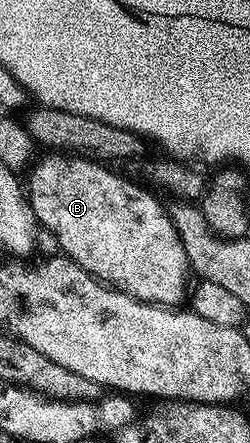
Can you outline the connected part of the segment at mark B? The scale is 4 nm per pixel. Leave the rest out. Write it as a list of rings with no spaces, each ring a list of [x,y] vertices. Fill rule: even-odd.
[[[46,153],[29,168],[28,194],[39,224],[54,234],[61,254],[76,261],[90,275],[118,291],[139,299],[141,303],[157,303],[159,307],[177,308],[188,299],[186,282],[192,279],[190,262],[176,233],[167,208],[138,183],[117,175],[109,166],[81,159],[73,153]]]

